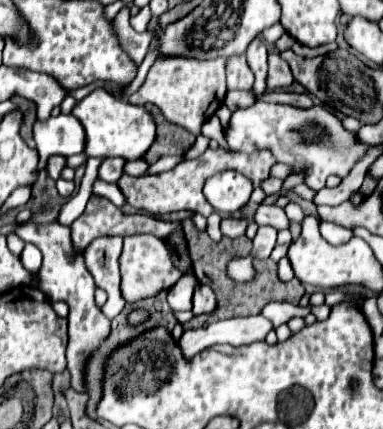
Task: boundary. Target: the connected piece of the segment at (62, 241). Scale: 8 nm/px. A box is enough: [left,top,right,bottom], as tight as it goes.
[16,224,110,393]

